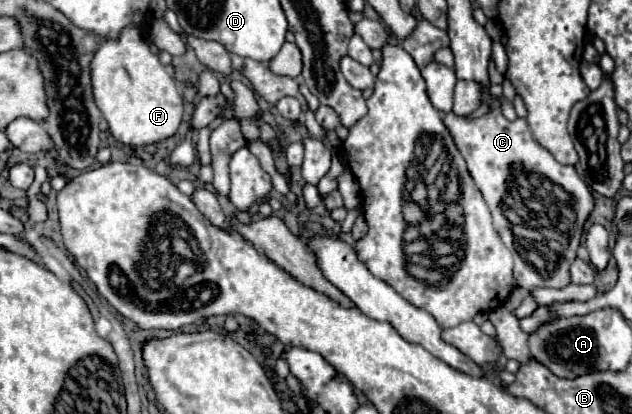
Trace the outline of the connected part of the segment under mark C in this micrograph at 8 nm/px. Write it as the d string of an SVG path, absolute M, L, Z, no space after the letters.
M498 105L496 111L480 119L446 113L444 123L490 207L496 231L512 251L518 287L526 291L566 287L570 283L568 269L580 245L582 225L594 207L594 197L576 169L558 163L550 151L538 145L526 119L508 121Z

